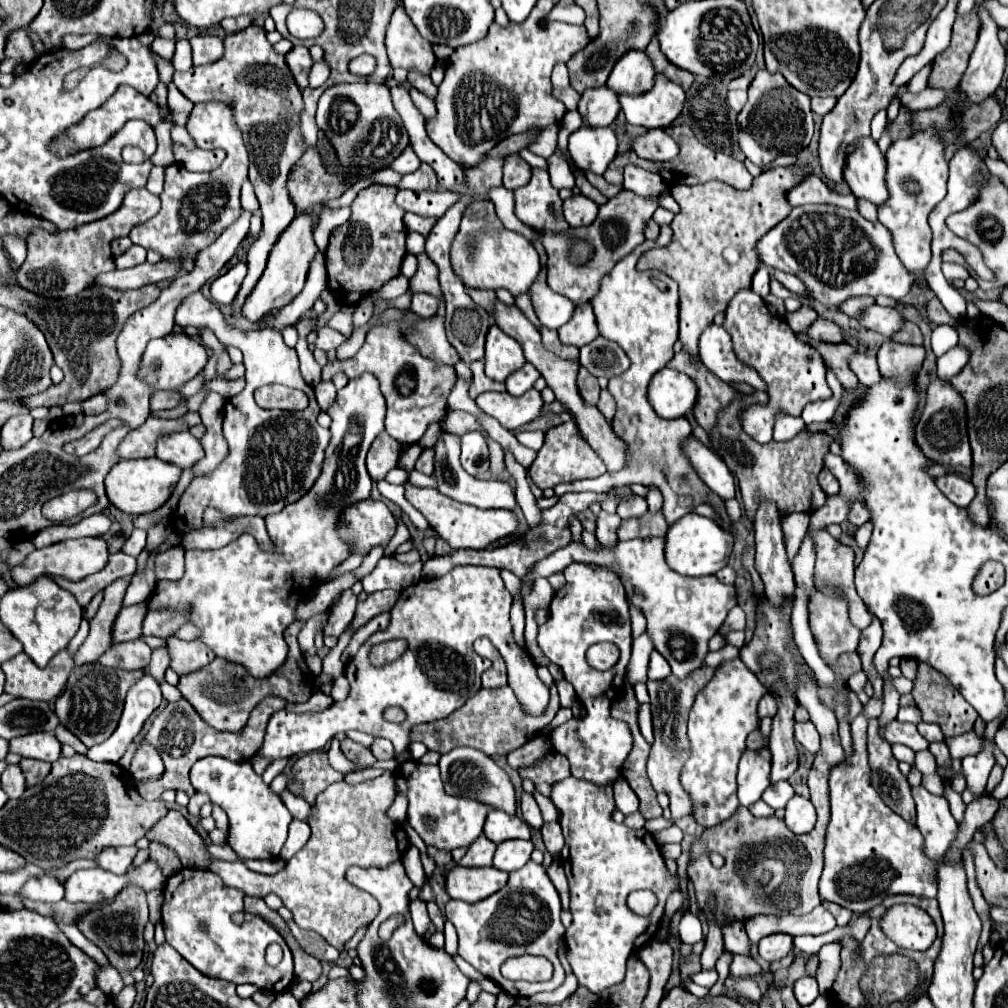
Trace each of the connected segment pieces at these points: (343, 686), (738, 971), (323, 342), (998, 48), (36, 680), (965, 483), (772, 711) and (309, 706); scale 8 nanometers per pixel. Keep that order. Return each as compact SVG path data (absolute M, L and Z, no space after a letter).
M340 676L340 678L336 678L334 680L334 684L332 684L332 696L334 696L334 700L338 702L338 700L344 700L346 696L348 696L348 692L350 692L350 686L348 686L348 680L346 680L346 676Z
M734 956L732 966L730 966L730 974L734 978L744 978L744 976L760 976L762 968L760 964L750 958L750 956Z
M322 328L318 330L318 338L316 338L316 348L322 348L322 350L336 350L342 342L346 342L346 336L340 334L338 330L332 330L332 328Z
M978 10L982 20L982 30L978 44L972 52L970 64L962 76L958 92L970 102L980 104L988 96L994 96L1002 82L1004 66L1006 66L1006 50L998 40L998 26L990 18L986 10Z
M64 648L46 668L38 668L28 654L18 654L12 660L2 664L6 674L4 692L28 698L28 700L52 700L56 698L68 682L68 674L74 670L74 660L70 652Z
M944 474L936 478L936 486L940 492L958 508L968 508L968 504L974 500L976 492L970 480L964 480L958 474Z
M764 694L762 700L760 700L760 706L758 706L758 716L764 718L764 716L776 716L778 712L778 706L776 706L776 698L772 694Z
M316 690L308 702L304 702L304 704L288 704L286 710L292 710L296 714L298 712L320 712L320 710L326 710L328 706L332 706L332 702L334 702L332 696L324 694L322 690Z

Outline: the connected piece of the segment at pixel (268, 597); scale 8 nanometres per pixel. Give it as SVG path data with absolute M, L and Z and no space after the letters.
M362 374L360 378L350 380L342 390L338 390L334 406L328 410L332 418L332 440L326 448L324 468L312 490L294 504L288 504L282 512L266 516L266 528L276 544L274 552L262 552L258 542L244 534L238 540L230 542L218 550L186 550L186 572L180 580L162 580L156 584L154 596L150 600L150 610L158 610L162 606L174 606L178 610L186 610L190 614L190 622L202 630L200 640L220 658L228 662L242 664L252 676L266 678L276 668L280 668L286 660L286 642L284 630L294 622L294 584L306 586L322 582L340 562L350 556L348 544L344 544L336 532L340 512L370 496L372 480L366 470L364 458L374 442L374 438L384 430L386 402L380 392L380 384L372 374Z

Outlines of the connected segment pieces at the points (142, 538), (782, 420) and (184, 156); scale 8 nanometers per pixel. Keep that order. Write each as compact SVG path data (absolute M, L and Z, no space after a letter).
M134 530L132 536L124 542L122 552L124 552L124 554L138 556L138 554L144 550L144 544L146 544L146 532L144 532L144 530Z
M779 412L776 415L776 421L773 428L773 440L777 442L788 441L794 438L798 432L802 432L804 428L804 420Z
M172 144L174 158L182 166L186 166L192 172L208 172L222 164L226 158L224 150L200 150L200 148L186 148L182 144Z

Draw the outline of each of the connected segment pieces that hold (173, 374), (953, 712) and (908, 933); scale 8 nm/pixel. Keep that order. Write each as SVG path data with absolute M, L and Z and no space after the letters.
M168 334L148 342L144 358L140 362L140 378L148 382L154 390L180 390L188 380L192 380L208 362L206 348L186 334Z
M918 662L918 674L914 680L914 688L912 688L912 696L916 706L922 712L922 720L924 722L932 722L938 724L942 728L942 734L946 738L952 736L960 736L964 732L970 732L978 714L976 710L962 698L962 694L948 682L948 678L944 678L944 674L940 674L938 670L932 670L932 666L928 666L926 662Z
M896 904L884 912L880 928L884 934L904 950L925 951L936 939L932 918L918 906Z

